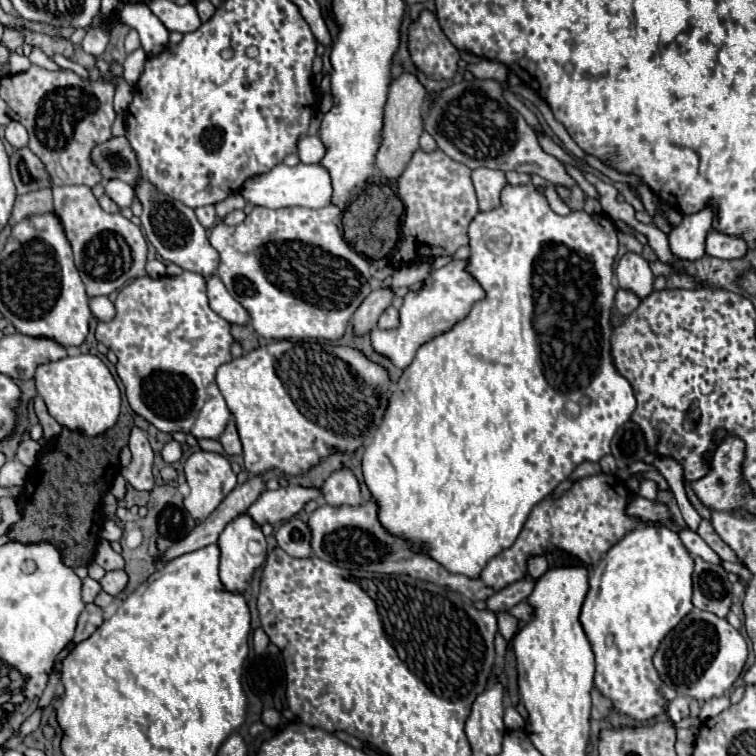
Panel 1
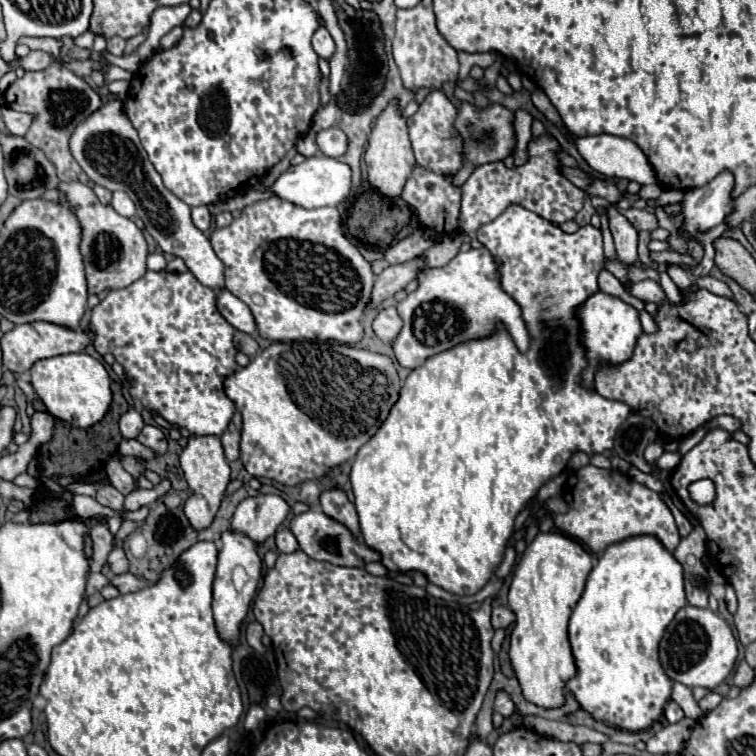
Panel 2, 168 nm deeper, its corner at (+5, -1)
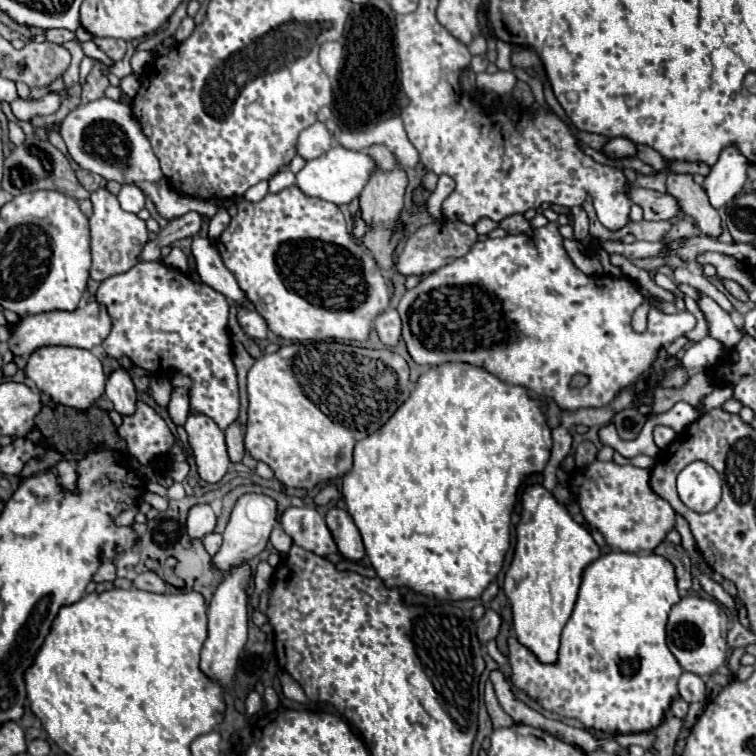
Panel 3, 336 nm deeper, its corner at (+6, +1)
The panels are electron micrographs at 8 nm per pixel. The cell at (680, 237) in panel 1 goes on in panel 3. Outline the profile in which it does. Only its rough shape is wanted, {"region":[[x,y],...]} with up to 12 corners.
{"region":[[722,150],[702,184],[714,208],[744,188],[748,160]]}

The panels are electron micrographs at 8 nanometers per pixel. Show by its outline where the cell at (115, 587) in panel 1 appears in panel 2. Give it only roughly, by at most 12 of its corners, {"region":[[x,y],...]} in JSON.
{"region":[[125,572],[111,576],[111,584],[121,594],[137,592],[143,580]]}

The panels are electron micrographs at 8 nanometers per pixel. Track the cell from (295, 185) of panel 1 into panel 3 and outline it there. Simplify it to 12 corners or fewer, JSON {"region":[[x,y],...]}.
{"region":[[334,146],[296,174],[306,196],[350,204],[376,162]]}

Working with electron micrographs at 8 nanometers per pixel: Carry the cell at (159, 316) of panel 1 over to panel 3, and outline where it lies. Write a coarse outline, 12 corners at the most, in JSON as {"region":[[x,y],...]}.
{"region":[[172,266],[102,280],[102,342],[194,376],[192,412],[222,430],[240,396],[228,302]]}

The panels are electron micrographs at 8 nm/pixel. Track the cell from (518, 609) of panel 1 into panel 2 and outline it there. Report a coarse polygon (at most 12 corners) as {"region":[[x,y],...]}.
{"region":[[495,606],[491,620],[495,628],[507,628],[515,614],[507,606]]}

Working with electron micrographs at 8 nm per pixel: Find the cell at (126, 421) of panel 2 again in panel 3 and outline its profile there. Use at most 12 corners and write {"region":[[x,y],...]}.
{"region":[[124,368],[108,376],[106,396],[118,414],[136,410],[136,388]]}

